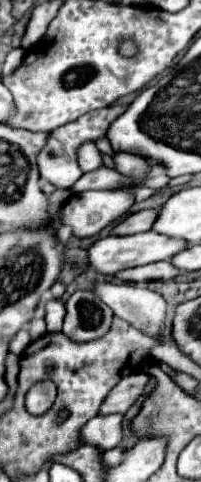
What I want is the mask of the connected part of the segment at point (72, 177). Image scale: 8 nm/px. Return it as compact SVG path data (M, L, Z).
M115 104L115 106L109 106L109 108L101 108L101 110L95 110L95 112L83 114L81 118L77 118L77 122L67 122L65 126L49 132L49 138L47 138L45 146L37 154L37 166L39 166L41 180L51 182L55 188L71 188L83 174L79 164L77 164L79 146L85 144L85 142L97 142L99 138L105 138L109 124L121 112L125 112L125 108L127 108L127 104Z

